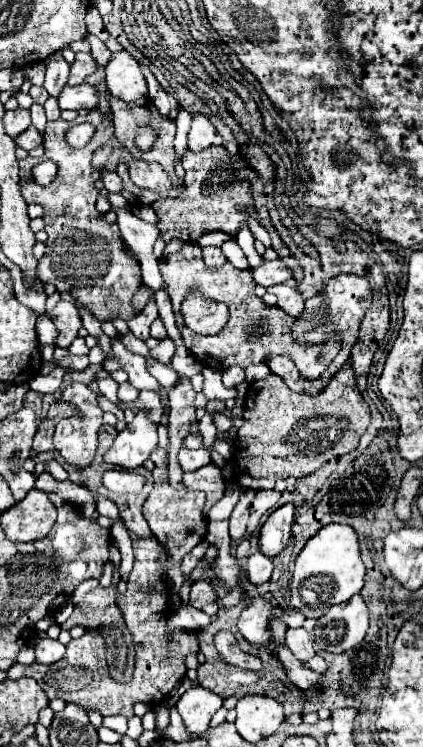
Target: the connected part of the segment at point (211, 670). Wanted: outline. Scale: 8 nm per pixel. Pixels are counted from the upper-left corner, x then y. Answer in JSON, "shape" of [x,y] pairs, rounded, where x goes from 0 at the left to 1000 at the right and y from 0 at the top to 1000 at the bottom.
{"shape":[[[473,862],[473,873],[487,878],[487,886],[468,892],[468,913],[478,918],[487,918],[492,924],[511,924],[511,929],[525,932],[525,934],[539,934],[539,932],[577,934],[582,929],[638,932],[638,934],[652,934],[671,945],[671,956],[690,956],[690,953],[714,956],[719,942],[723,942],[723,932],[719,932],[719,926],[709,921],[700,921],[681,910],[676,894],[667,892],[667,886],[657,884],[652,876],[624,870],[624,876],[619,876],[619,897],[596,900],[596,897],[572,897],[563,892],[548,892],[548,889],[530,886],[530,881],[511,873],[506,862]]]}

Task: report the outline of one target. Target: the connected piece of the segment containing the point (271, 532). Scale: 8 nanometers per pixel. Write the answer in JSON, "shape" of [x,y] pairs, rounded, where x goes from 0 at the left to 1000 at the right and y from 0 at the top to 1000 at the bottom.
{"shape":[[[671,675],[634,691],[634,696],[624,699],[615,710],[615,739],[619,742],[652,744],[676,734],[690,718],[695,683],[700,683],[695,675]]]}

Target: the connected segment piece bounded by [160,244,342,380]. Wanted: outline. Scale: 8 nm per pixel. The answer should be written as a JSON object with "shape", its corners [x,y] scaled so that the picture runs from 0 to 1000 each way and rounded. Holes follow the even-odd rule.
{"shape":[[[435,327],[426,332],[426,337],[402,340],[392,348],[378,348],[378,364],[392,378],[402,402],[407,402],[416,434],[421,434],[421,442],[430,444],[435,463],[468,479],[468,485],[478,490],[530,498],[544,490],[586,493],[596,487],[629,485],[648,474],[667,474],[667,477],[686,477],[686,482],[700,487],[700,493],[709,495],[709,501],[723,509],[747,509],[761,503],[761,498],[775,493],[775,487],[794,479],[794,474],[809,466],[804,447],[790,447],[766,461],[704,461],[690,450],[690,436],[695,436],[700,426],[681,423],[657,410],[634,410],[619,399],[610,399],[600,394],[605,378],[600,378],[591,361],[563,361],[548,353],[530,353],[520,359],[487,359],[478,351],[478,335],[468,327]],[[449,383],[468,383],[478,388],[478,394],[501,402],[534,404],[534,410],[544,415],[544,426],[520,447],[478,450],[430,434],[426,407]],[[757,474],[766,474],[766,482],[747,482]]]}

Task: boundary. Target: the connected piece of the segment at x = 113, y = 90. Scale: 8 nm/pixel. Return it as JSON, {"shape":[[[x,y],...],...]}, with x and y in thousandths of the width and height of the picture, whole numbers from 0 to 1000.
{"shape":[[[303,67],[265,72],[251,88],[251,118],[265,129],[293,137],[322,137],[350,126],[331,83]]]}

